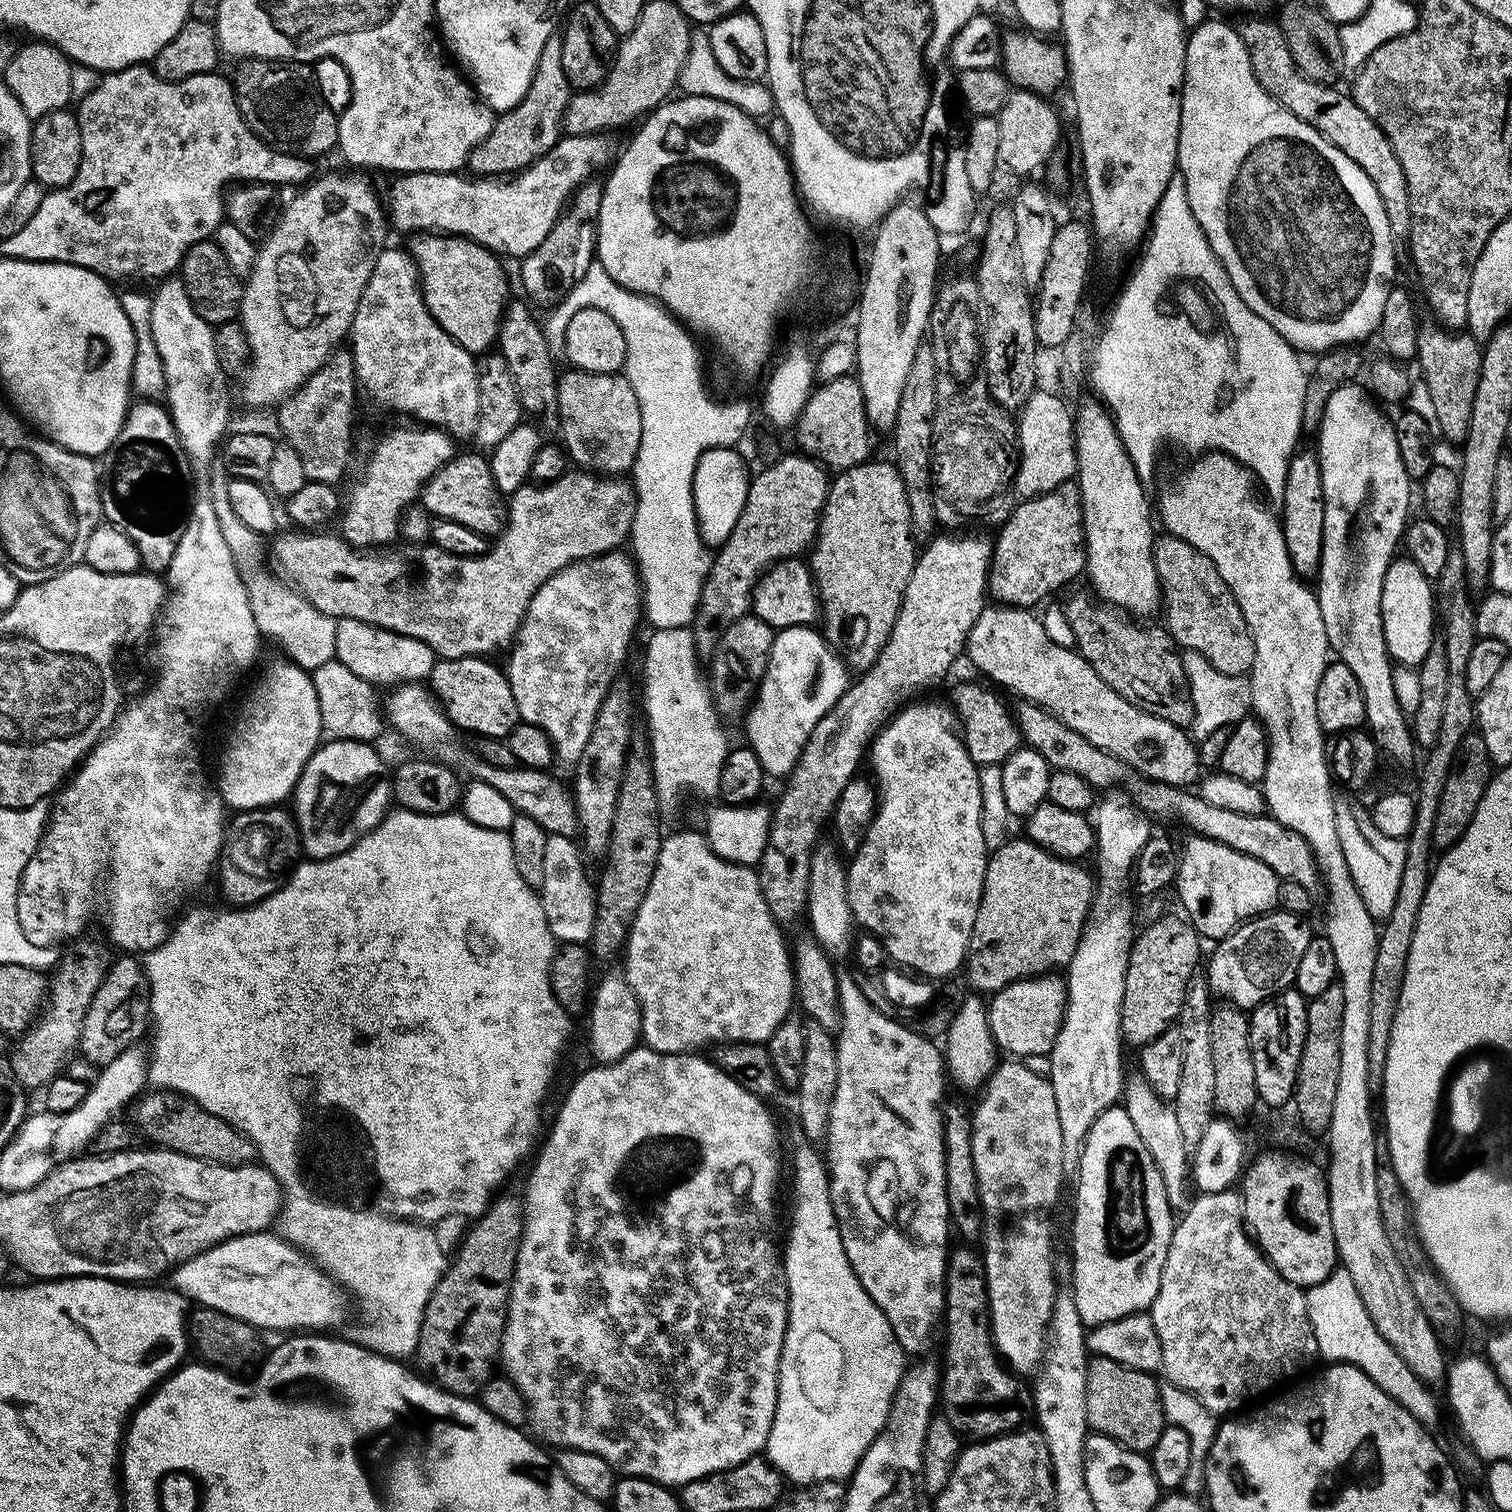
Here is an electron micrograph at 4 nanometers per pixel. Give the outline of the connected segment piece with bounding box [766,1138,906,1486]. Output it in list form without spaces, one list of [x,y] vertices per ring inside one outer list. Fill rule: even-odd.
[[[800,1138],[797,1139],[796,1149],[792,1152],[792,1188],[796,1191],[796,1205],[792,1208],[792,1229],[788,1232],[788,1245],[785,1243],[782,1248],[782,1259],[784,1262],[784,1276],[788,1280],[788,1329],[784,1335],[784,1345],[782,1346],[782,1354],[780,1355],[780,1377],[778,1378],[778,1402],[776,1403],[776,1409],[774,1410],[774,1422],[770,1426],[770,1434],[768,1435],[768,1446],[766,1449],[766,1459],[768,1459],[773,1468],[784,1477],[785,1481],[792,1482],[792,1480],[798,1482],[804,1486],[815,1484],[817,1480],[838,1480],[841,1482],[847,1481],[851,1477],[852,1473],[856,1471],[858,1462],[864,1457],[864,1452],[867,1448],[872,1445],[874,1438],[879,1434],[879,1432],[884,1429],[884,1423],[886,1418],[890,1414],[890,1406],[892,1405],[892,1399],[894,1394],[898,1390],[900,1385],[900,1380],[904,1376],[906,1371],[906,1363],[904,1364],[904,1359],[906,1359],[906,1353],[904,1347],[898,1342],[898,1338],[894,1334],[894,1330],[890,1326],[890,1322],[886,1318],[884,1313],[879,1306],[874,1302],[874,1298],[870,1298],[870,1294],[866,1294],[866,1290],[862,1286],[862,1282],[858,1282],[858,1278],[854,1274],[854,1270],[848,1265],[848,1259],[846,1258],[846,1250],[842,1246],[842,1238],[840,1237],[840,1231],[838,1230],[838,1222],[836,1221],[836,1215],[834,1214],[834,1206],[830,1202],[830,1190],[828,1189],[828,1170],[825,1161],[812,1150],[813,1145],[809,1141]]]

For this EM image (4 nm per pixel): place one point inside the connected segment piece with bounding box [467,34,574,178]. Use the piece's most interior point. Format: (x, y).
(518, 137)

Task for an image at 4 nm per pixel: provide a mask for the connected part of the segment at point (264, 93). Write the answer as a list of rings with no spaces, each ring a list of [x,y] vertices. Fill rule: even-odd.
[[[246,60],[239,65],[234,75],[236,101],[240,113],[250,126],[250,130],[264,140],[272,148],[282,152],[289,152],[291,156],[324,156],[328,151],[335,149],[340,142],[340,121],[338,113],[330,110],[318,90],[316,73],[313,65],[308,62],[293,62],[291,60]]]

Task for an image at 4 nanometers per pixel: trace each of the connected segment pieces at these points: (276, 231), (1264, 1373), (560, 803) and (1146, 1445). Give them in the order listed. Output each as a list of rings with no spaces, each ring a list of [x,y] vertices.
[[[324,176],[321,180],[313,179],[307,186],[301,187],[300,192],[284,208],[280,221],[272,228],[272,233],[263,237],[262,243],[256,250],[256,261],[252,267],[252,273],[246,278],[244,284],[244,297],[240,303],[240,314],[238,323],[244,328],[248,339],[248,350],[250,359],[247,368],[242,373],[240,384],[240,396],[252,408],[268,408],[279,406],[287,400],[292,393],[297,392],[310,374],[314,374],[321,366],[328,361],[329,356],[341,347],[340,339],[349,335],[352,319],[358,310],[358,302],[362,298],[362,290],[366,290],[366,282],[370,282],[370,274],[374,270],[374,262],[378,262],[378,254],[386,247],[384,235],[390,232],[390,224],[386,219],[386,208],[376,197],[376,192],[360,176]]]
[[[1229,1190],[1226,1192],[1205,1192],[1203,1194],[1197,1195],[1196,1197],[1189,1203],[1188,1207],[1183,1209],[1182,1215],[1184,1216],[1175,1221],[1174,1227],[1172,1229],[1172,1237],[1170,1238],[1170,1250],[1166,1254],[1166,1262],[1162,1266],[1162,1282],[1160,1283],[1160,1293],[1156,1295],[1154,1298],[1154,1302],[1152,1303],[1150,1309],[1150,1315],[1152,1321],[1154,1322],[1154,1330],[1158,1330],[1158,1342],[1162,1346],[1162,1358],[1160,1359],[1160,1368],[1162,1369],[1163,1379],[1166,1379],[1171,1382],[1174,1386],[1178,1386],[1184,1392],[1190,1392],[1192,1397],[1200,1403],[1200,1405],[1209,1412],[1209,1414],[1217,1414],[1216,1412],[1228,1412],[1224,1414],[1232,1414],[1235,1408],[1240,1408],[1243,1406],[1247,1400],[1252,1400],[1255,1396],[1260,1396],[1263,1392],[1271,1393],[1273,1389],[1272,1387],[1275,1384],[1280,1384],[1283,1380],[1288,1380],[1291,1376],[1296,1376],[1300,1371],[1303,1370],[1304,1367],[1307,1366],[1308,1360],[1317,1359],[1320,1356],[1318,1338],[1315,1336],[1315,1328],[1311,1324],[1311,1319],[1308,1316],[1307,1310],[1307,1298],[1305,1296],[1305,1289],[1299,1288],[1298,1286],[1294,1286],[1290,1282],[1286,1282],[1286,1278],[1282,1278],[1278,1274],[1278,1270],[1275,1268],[1273,1264],[1270,1263],[1264,1257],[1264,1253],[1260,1251],[1259,1247],[1254,1243],[1253,1237],[1250,1235],[1249,1229],[1246,1227],[1246,1221],[1244,1218],[1244,1201],[1242,1199],[1241,1193],[1236,1190]]]
[[[423,683],[401,684],[393,687],[392,692],[388,696],[388,712],[386,708],[386,720],[396,732],[401,732],[406,739],[412,744],[421,744],[424,748],[429,748],[431,755],[440,763],[445,764],[448,768],[453,768],[456,775],[461,778],[467,778],[469,781],[481,780],[486,782],[486,786],[494,786],[494,790],[498,790],[498,794],[502,794],[502,798],[506,798],[506,802],[510,802],[510,806],[519,815],[528,816],[536,820],[537,823],[544,828],[548,834],[553,836],[572,836],[577,831],[576,803],[573,800],[573,793],[570,791],[569,785],[563,784],[560,780],[555,780],[551,776],[551,771],[541,770],[538,768],[526,768],[517,766],[514,768],[499,768],[498,766],[490,766],[490,762],[486,762],[479,753],[472,747],[466,748],[461,742],[461,733],[456,725],[448,721],[448,716],[441,708],[436,697]]]
[[[1092,1356],[1086,1370],[1086,1418],[1093,1433],[1117,1440],[1123,1448],[1151,1453],[1166,1426],[1160,1380],[1151,1372]]]

